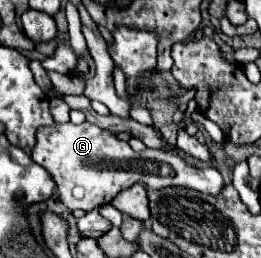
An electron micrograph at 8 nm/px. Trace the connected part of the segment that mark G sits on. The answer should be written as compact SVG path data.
M88 121L80 125L62 123L44 127L38 133L38 143L32 151L32 159L52 175L58 197L70 211L90 211L94 207L108 205L122 189L128 189L134 183L142 183L150 189L186 187L214 197L218 197L224 189L224 179L214 167L194 167L180 157L158 149L136 153L126 141L120 141L114 133L90 125Z

